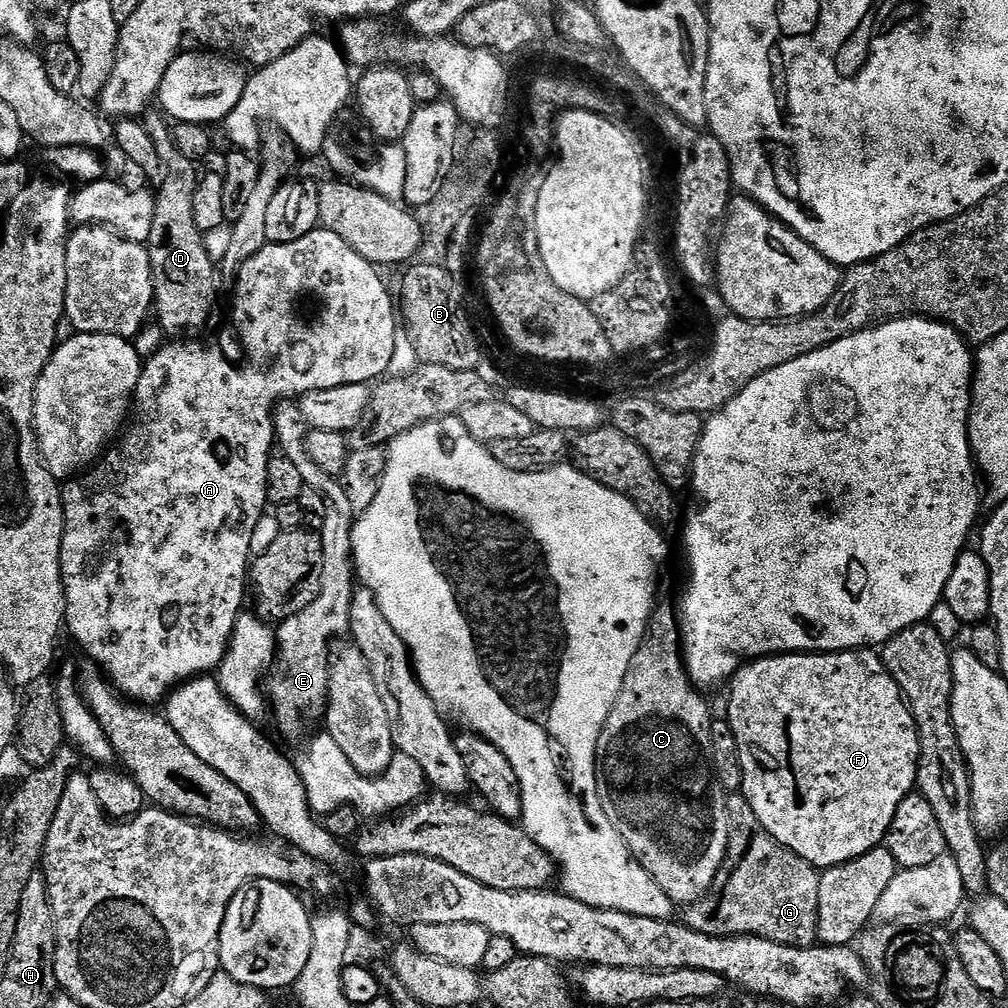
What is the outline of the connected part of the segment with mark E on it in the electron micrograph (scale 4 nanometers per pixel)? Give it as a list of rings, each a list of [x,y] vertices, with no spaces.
[[[299,403],[277,404],[274,419],[279,451],[302,470],[307,487],[323,493],[326,506],[325,525],[319,531],[324,555],[320,593],[314,602],[310,602],[310,606],[306,606],[306,610],[294,614],[275,629],[278,655],[266,680],[266,700],[270,705],[270,716],[272,712],[276,719],[277,730],[288,740],[303,741],[309,735],[308,728],[314,727],[319,720],[321,723],[326,716],[330,667],[328,643],[343,632],[345,635],[350,629],[350,606],[358,587],[358,577],[352,563],[354,513],[343,483],[337,477],[326,474],[326,470],[321,470],[314,462],[308,449],[310,429]]]

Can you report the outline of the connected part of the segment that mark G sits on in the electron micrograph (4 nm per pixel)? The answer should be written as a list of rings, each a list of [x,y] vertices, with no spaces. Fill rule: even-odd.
[[[743,794],[727,797],[728,849],[726,859],[718,870],[710,890],[698,902],[683,909],[682,923],[690,930],[698,930],[711,936],[761,936],[775,944],[789,944],[795,948],[810,948],[818,937],[818,886],[821,873],[806,858],[794,854],[782,846],[758,822],[758,814]]]

